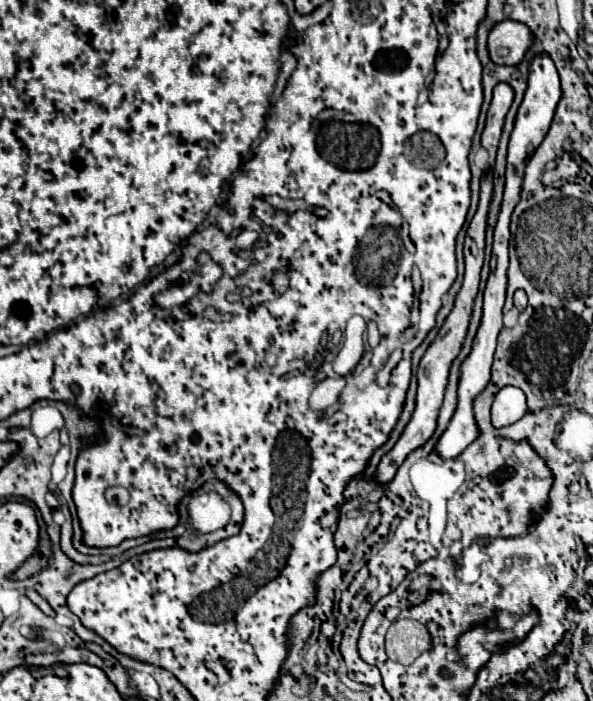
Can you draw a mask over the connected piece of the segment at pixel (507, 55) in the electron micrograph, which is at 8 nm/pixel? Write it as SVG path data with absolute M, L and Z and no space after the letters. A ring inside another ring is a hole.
M501 21L489 31L489 57L497 65L517 65L531 45L531 31L519 21Z

